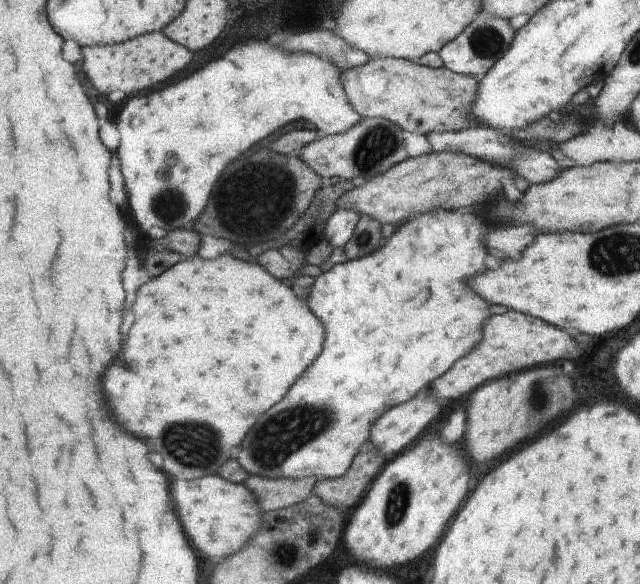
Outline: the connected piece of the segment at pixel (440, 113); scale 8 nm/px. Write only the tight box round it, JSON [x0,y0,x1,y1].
[342,56,482,135]

